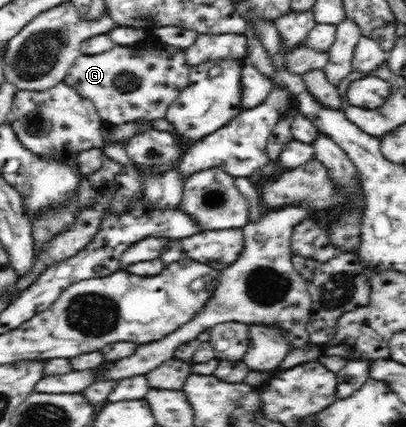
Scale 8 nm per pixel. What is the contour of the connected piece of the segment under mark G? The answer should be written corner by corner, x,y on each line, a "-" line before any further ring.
149,34
140,44
140,51
135,45
115,45
111,50
101,54
83,55
79,53
62,81
75,88
77,94
93,102
104,122
118,125
138,119
164,118
167,107
173,104
179,93
188,85
190,70
191,66
185,60
184,49
169,46

